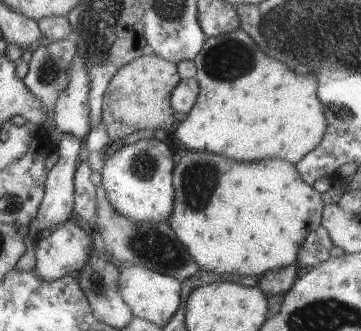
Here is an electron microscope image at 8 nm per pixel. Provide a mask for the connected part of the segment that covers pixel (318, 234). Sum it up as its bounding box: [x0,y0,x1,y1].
[297,225,333,269]

